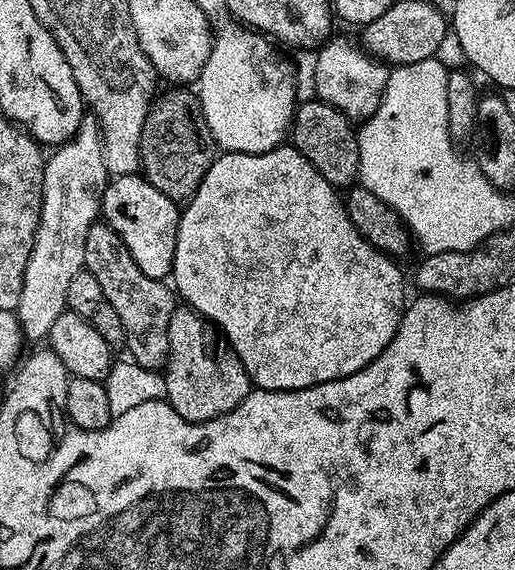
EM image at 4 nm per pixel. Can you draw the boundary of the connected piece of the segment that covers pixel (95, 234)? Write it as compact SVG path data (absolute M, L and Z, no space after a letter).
M104 222L93 224L87 234L84 271L95 274L99 286L103 286L106 304L115 306L123 321L125 348L131 360L141 367L164 369L169 357L167 330L175 307L174 289L165 280L147 278L147 274L135 266L135 258L131 258L127 246L123 246L123 238Z

